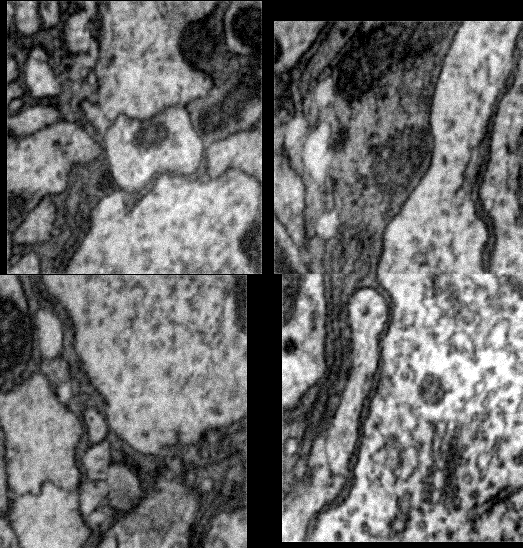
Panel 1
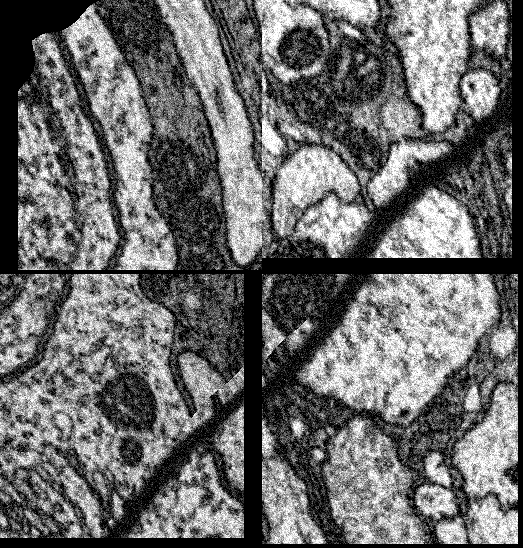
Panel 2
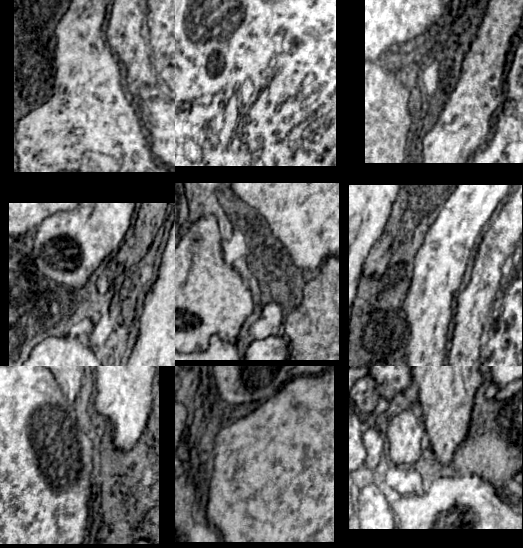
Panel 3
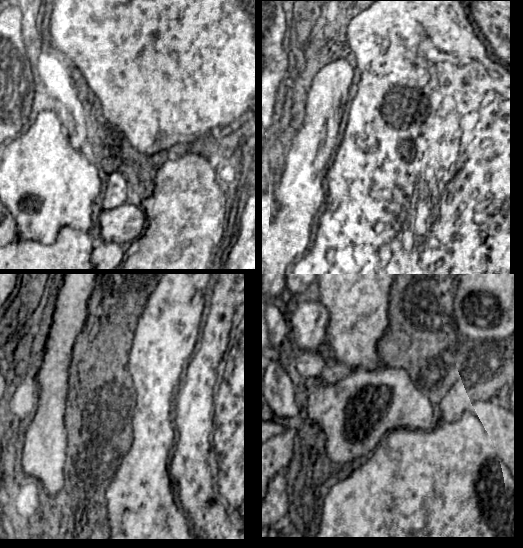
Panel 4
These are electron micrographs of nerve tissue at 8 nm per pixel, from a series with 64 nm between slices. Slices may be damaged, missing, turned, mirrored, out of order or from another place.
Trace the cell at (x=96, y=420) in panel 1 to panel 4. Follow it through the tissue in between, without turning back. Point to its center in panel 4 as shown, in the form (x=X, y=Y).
(x=116, y=191)

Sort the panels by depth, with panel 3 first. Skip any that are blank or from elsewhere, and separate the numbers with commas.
3, 2, 4, 1

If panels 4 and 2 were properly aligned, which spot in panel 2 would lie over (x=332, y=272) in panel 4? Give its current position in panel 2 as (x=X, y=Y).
(x=201, y=510)

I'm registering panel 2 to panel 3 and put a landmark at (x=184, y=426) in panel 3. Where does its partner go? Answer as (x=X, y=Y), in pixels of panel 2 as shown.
(x=507, y=202)

